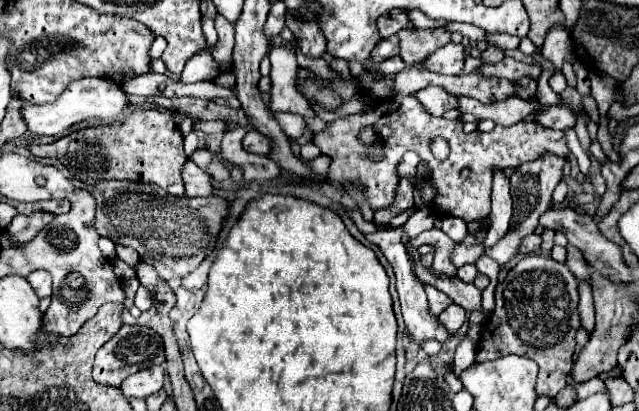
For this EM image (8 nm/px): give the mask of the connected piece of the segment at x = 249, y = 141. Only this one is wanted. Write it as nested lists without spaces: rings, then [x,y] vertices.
[[[258,131],[246,133],[246,137],[242,139],[242,145],[246,151],[252,151],[252,153],[266,153],[266,149],[270,149],[268,139],[264,139],[264,135]]]

